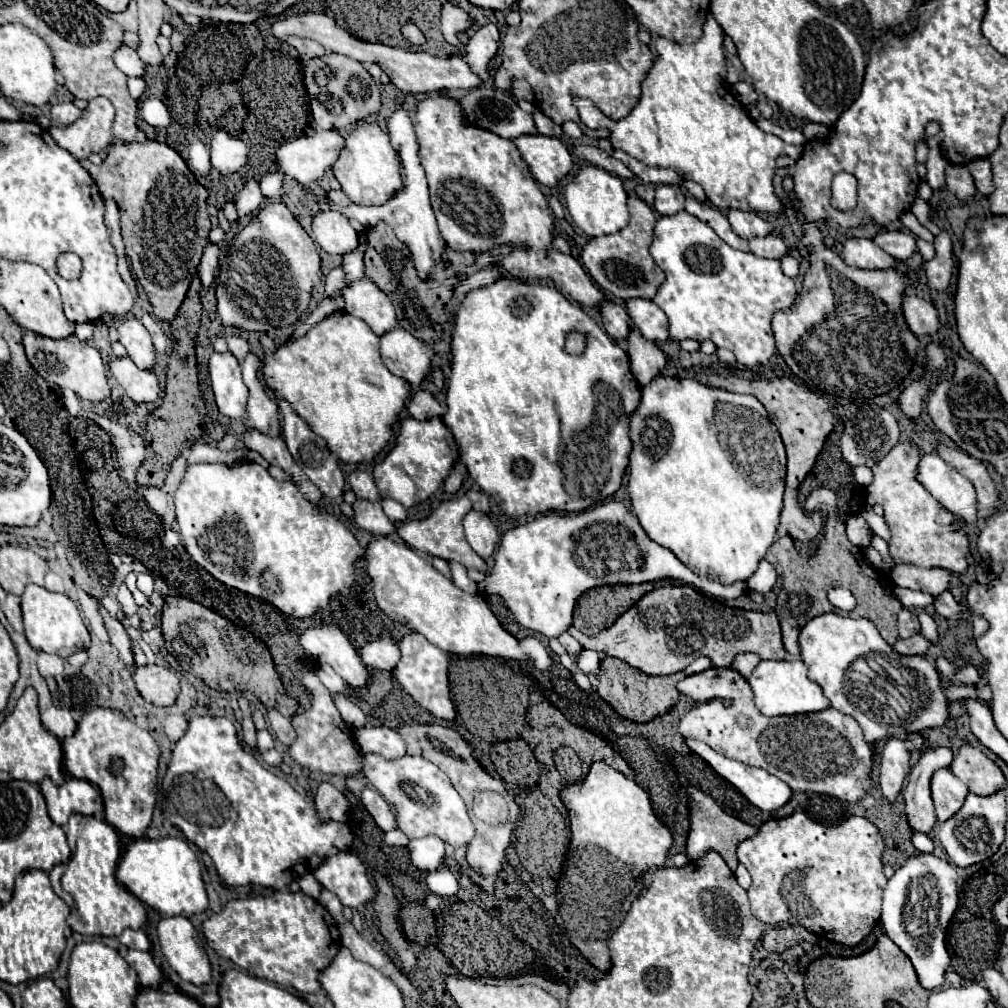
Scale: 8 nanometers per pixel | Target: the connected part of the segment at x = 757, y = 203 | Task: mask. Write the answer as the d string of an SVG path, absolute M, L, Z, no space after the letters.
M708 16L706 22L704 22L704 32L702 32L702 36L700 36L696 42L692 42L692 44L680 44L680 42L668 40L668 38L658 38L658 42L660 42L660 62L656 62L656 64L652 66L652 70L648 72L646 80L642 82L642 96L640 96L638 104L632 108L632 112L630 112L626 118L622 118L622 120L618 120L618 122L612 122L612 128L610 128L610 130L612 130L612 136L610 136L612 148L614 148L614 150L624 150L626 154L634 156L636 160L640 160L640 162L646 164L646 166L670 168L670 170L678 172L684 180L692 180L692 182L700 184L700 186L704 188L706 196L708 196L708 202L714 204L714 206L720 208L720 210L738 208L738 210L752 210L752 212L762 212L762 214L782 214L782 212L784 212L784 210L782 210L782 202L780 202L780 198L776 196L776 188L774 188L776 158L782 156L782 154L786 154L786 156L790 156L792 160L798 160L798 158L802 156L802 150L804 150L804 148L802 148L802 146L788 144L788 142L784 142L782 138L778 138L778 136L774 136L774 134L766 134L764 130L760 130L760 128L752 122L752 118L746 116L746 114L738 108L738 102L734 100L734 96L732 96L730 92L726 92L726 94L722 92L722 86L720 86L718 78L720 78L720 74L726 74L726 60L724 60L724 50L722 50L722 28L718 26L718 22L716 22L712 16Z

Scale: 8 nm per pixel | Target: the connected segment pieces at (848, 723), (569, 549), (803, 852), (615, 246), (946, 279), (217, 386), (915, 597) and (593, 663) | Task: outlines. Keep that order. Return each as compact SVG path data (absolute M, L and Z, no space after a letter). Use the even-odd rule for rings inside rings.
M712 666L704 672L686 676L684 680L678 682L678 690L682 694L688 694L692 700L698 700L696 706L692 708L692 712L682 718L680 734L684 738L692 736L696 740L706 742L712 750L716 750L732 760L762 768L762 770L774 774L776 778L780 778L782 782L786 782L792 792L818 792L818 794L828 794L828 796L848 800L848 802L858 802L860 798L864 798L866 788L870 786L872 746L864 742L862 730L860 730L858 722L854 722L854 718L838 712L836 708L828 708L828 710L814 712L814 714L768 718L768 716L760 714L760 710L756 708L754 692L752 692L748 680L732 668ZM708 704L712 704L712 708L714 708L712 714L708 714L708 710L706 712L702 710L704 706L708 708Z
M618 500L603 502L592 508L584 510L578 514L548 514L548 516L538 516L532 522L526 522L522 526L516 526L508 530L502 536L502 542L496 552L496 566L492 574L486 576L486 580L478 583L477 592L483 594L500 594L514 614L514 618L528 630L534 630L538 634L544 634L546 638L560 636L564 630L570 628L572 624L572 610L576 600L598 586L612 586L612 584L642 584L642 582L654 582L654 580L664 580L664 578L674 578L682 580L690 586L696 586L712 596L720 598L736 598L748 590L747 581L738 581L732 586L724 586L716 580L710 578L700 578L694 574L686 564L682 564L676 554L648 538L644 528L640 526L638 518Z
M794 812L792 816L764 822L756 836L738 844L736 856L752 876L748 900L752 914L758 920L764 924L800 924L816 936L830 938L846 946L856 946L874 930L880 920L882 890L886 886L886 876L882 872L882 852L884 840L878 828L866 818L850 816L838 826L822 826L810 820L804 812Z
M628 196L628 210L630 210L630 224L610 236L592 238L586 248L582 250L582 262L596 284L610 296L620 298L624 302L632 298L654 298L656 290L664 282L664 272L652 260L648 248L654 238L654 222L656 216L648 208L644 200L638 196Z
M940 232L938 236L934 236L934 250L936 256L930 262L924 262L924 276L926 276L926 284L930 290L942 292L948 288L950 280L952 280L952 268L954 268L954 260L952 260L952 240L948 232Z
M212 352L208 360L210 384L218 410L234 420L246 420L248 388L242 380L242 366L232 352Z
M896 588L894 594L904 604L904 608L908 608L908 610L930 610L932 602L934 602L934 598L930 594L914 592L914 590L906 590L906 588L904 590Z
M582 650L580 654L578 654L578 660L576 660L576 666L582 670L582 672L586 672L586 674L590 674L590 672L598 672L598 662L600 662L600 656L594 652L594 650Z

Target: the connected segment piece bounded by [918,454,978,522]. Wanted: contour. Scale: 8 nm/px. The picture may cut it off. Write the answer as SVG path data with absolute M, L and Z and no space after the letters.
M926 454L918 466L918 480L924 488L952 514L966 522L976 522L976 490L974 484L938 454Z

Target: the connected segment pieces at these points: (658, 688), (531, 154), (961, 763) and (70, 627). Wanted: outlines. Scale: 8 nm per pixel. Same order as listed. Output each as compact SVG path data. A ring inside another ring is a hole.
M602 656L600 662L600 672L596 674L598 678L598 694L624 718L630 718L634 722L648 722L658 714L668 712L676 702L678 702L678 690L676 690L676 682L680 678L684 678L684 672L676 672L676 674L668 674L668 676L648 676L636 668L632 668L630 664L622 662L620 658Z
M530 134L516 140L522 158L530 166L534 178L544 186L556 186L572 170L572 152L560 138Z
M962 746L954 756L950 770L972 794L978 796L990 796L1004 786L1000 768L974 746Z
M28 584L22 594L22 618L24 618L24 634L36 650L68 658L78 648L90 646L90 632L82 622L78 606L66 594L56 594L42 586Z

